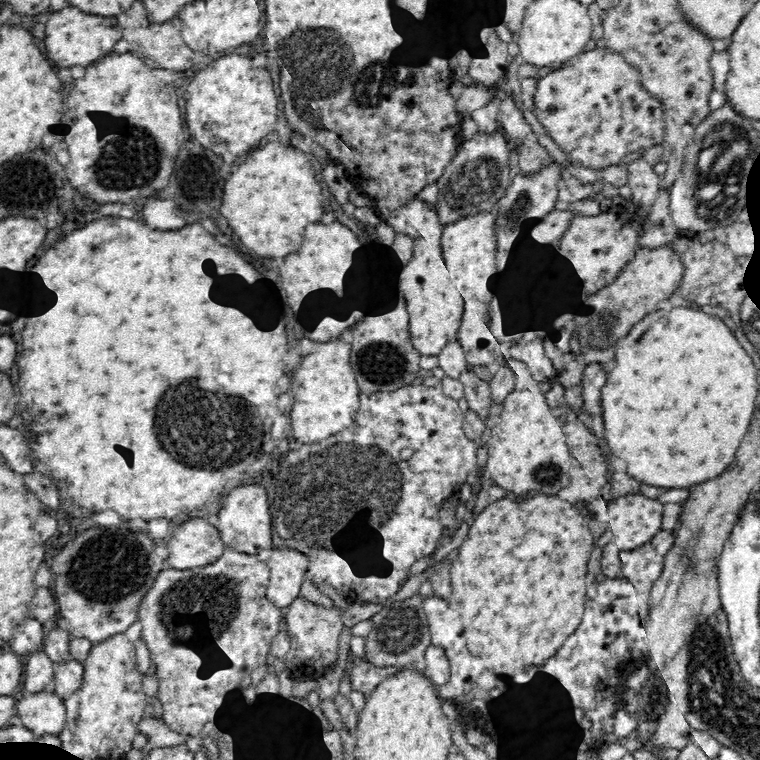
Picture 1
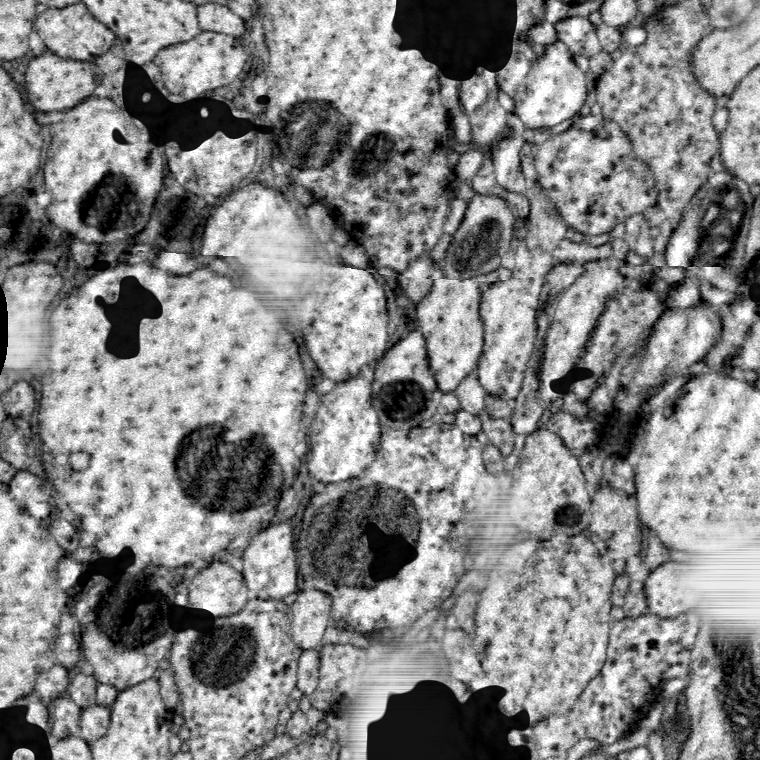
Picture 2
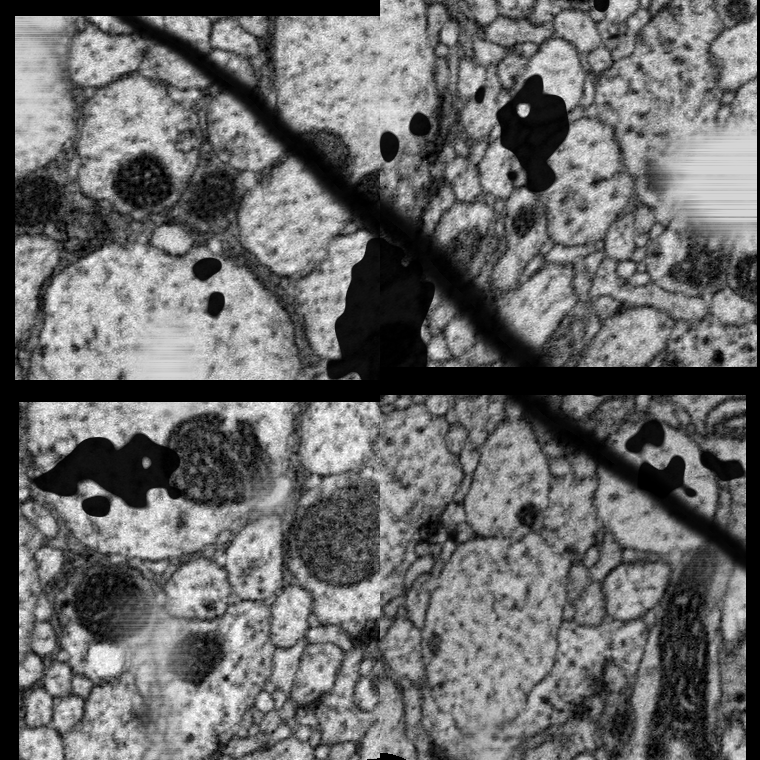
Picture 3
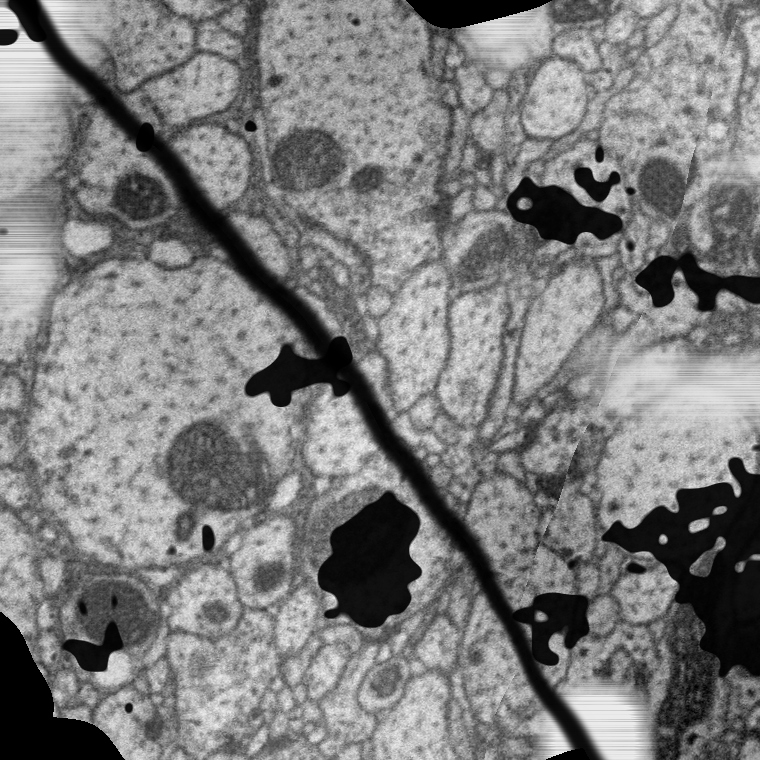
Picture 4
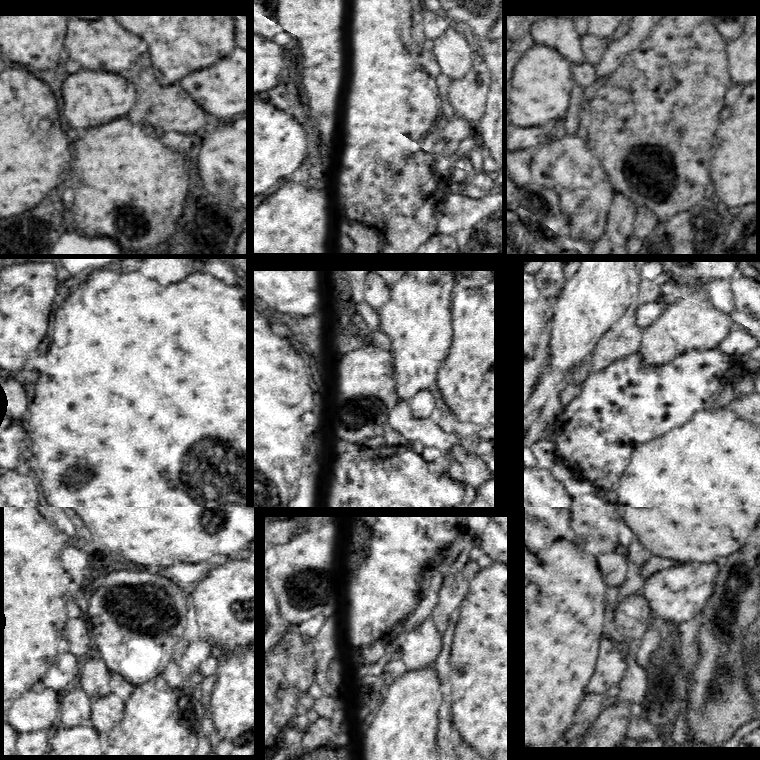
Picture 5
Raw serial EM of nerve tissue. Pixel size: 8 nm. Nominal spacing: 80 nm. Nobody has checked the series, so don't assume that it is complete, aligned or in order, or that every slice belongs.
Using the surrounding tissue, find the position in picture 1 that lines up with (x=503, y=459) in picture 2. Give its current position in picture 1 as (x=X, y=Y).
(x=483, y=421)

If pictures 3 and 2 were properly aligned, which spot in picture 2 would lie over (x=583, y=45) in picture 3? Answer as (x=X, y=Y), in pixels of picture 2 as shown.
(x=580, y=48)

